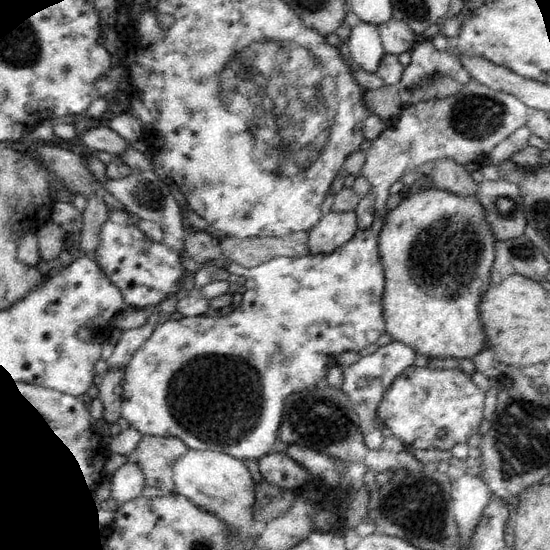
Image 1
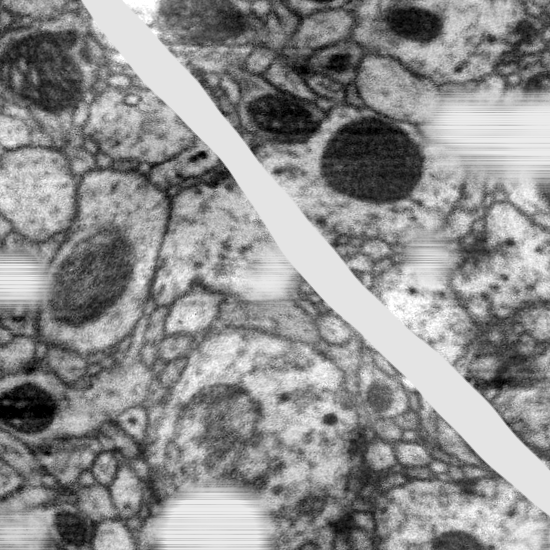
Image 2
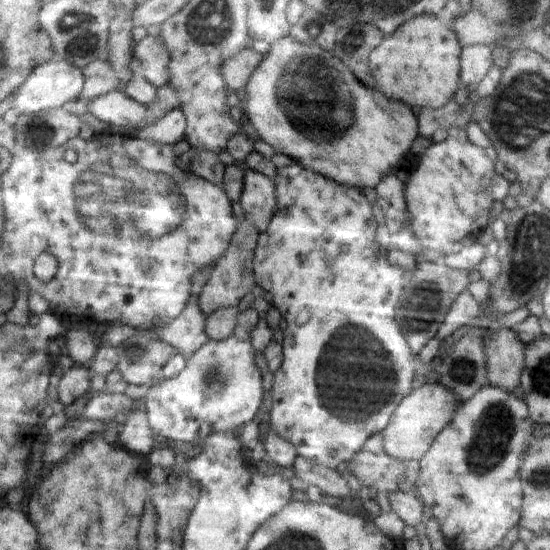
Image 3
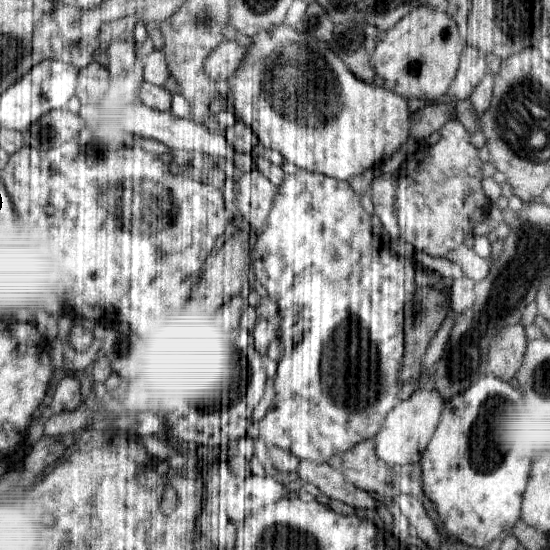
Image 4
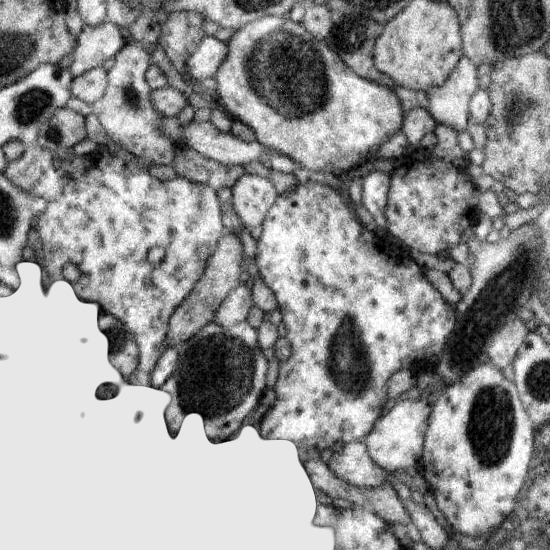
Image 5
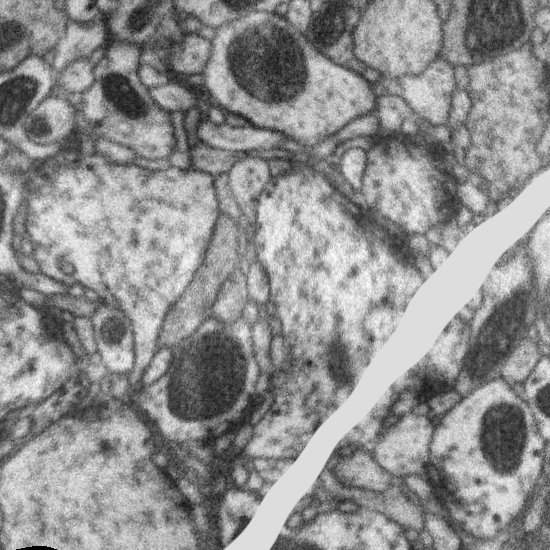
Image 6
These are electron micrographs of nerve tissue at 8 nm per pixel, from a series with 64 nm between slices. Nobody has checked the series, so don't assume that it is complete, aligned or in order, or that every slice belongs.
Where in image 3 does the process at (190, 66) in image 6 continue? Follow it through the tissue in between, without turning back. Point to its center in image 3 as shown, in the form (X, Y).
(237, 72)

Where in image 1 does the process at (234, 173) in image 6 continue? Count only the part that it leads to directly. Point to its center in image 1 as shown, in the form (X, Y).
(332, 232)

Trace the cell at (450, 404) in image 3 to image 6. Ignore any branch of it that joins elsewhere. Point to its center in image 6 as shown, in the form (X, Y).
(402, 452)

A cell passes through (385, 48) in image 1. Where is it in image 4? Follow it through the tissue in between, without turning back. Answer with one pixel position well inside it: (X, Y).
(94, 83)

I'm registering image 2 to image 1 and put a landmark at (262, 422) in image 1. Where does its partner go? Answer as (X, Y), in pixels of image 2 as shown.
(332, 127)

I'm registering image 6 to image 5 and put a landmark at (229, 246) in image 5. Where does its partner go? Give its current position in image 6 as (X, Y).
(228, 229)

